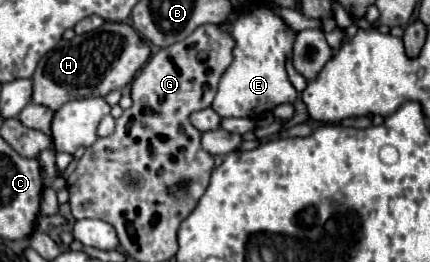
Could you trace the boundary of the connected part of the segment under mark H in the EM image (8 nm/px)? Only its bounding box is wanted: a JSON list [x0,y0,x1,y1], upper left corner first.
[33,22,149,110]

